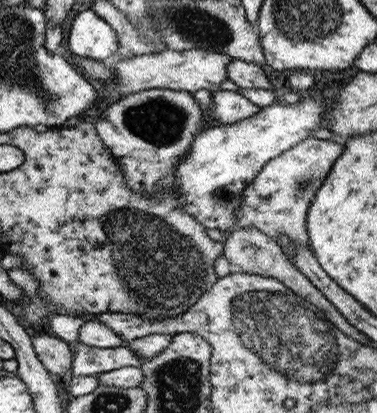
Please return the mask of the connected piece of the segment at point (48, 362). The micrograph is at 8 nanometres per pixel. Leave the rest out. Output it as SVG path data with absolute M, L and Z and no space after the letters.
M48 334L37 335L32 338L33 350L41 364L48 372L69 377L73 367L73 352L71 344L63 339Z

